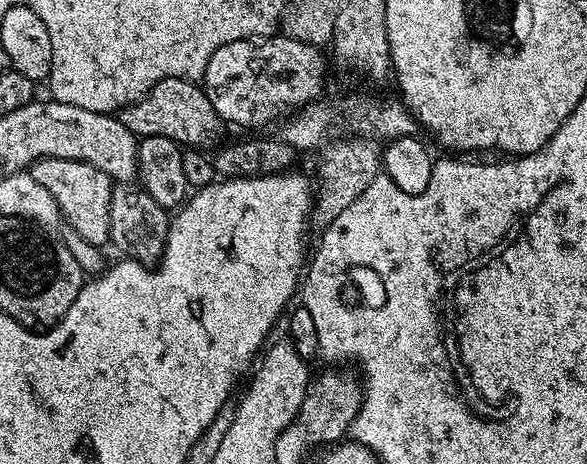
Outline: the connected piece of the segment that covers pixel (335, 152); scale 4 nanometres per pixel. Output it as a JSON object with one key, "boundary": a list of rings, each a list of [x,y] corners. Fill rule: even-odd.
{"boundary":[[[343,136],[338,140],[322,147],[323,159],[319,162],[319,182],[317,178],[317,189],[313,194],[313,205],[311,208],[310,221],[325,228],[373,184],[373,180],[381,172],[381,150],[372,139],[360,136]]]}

